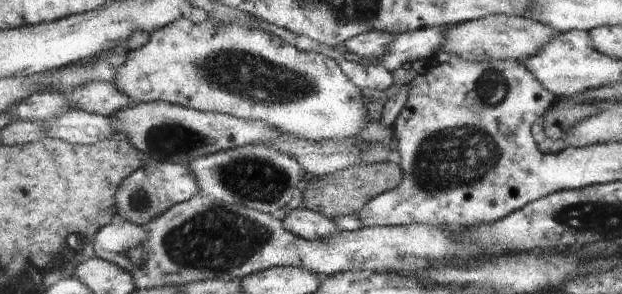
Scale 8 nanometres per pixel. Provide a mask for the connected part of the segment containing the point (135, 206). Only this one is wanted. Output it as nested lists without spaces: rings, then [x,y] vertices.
[[[152,161],[147,167],[135,171],[125,179],[116,197],[119,216],[138,225],[146,225],[177,203],[184,203],[197,194],[201,194],[201,186],[188,165]]]

